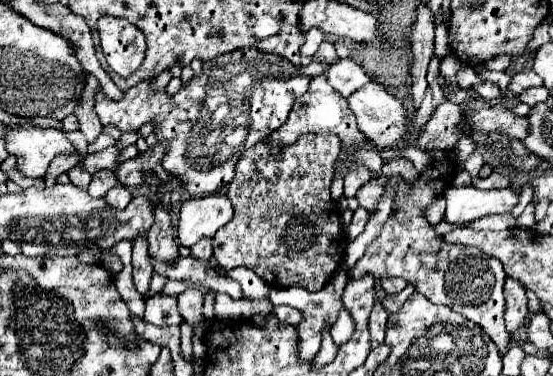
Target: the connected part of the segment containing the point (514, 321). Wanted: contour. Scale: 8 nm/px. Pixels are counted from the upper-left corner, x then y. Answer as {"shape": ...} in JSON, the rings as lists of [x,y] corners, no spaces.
{"shape":[[[507,279],[505,281],[505,325],[507,331],[513,335],[525,321],[527,315],[527,297],[525,297],[525,287],[515,281]]]}

